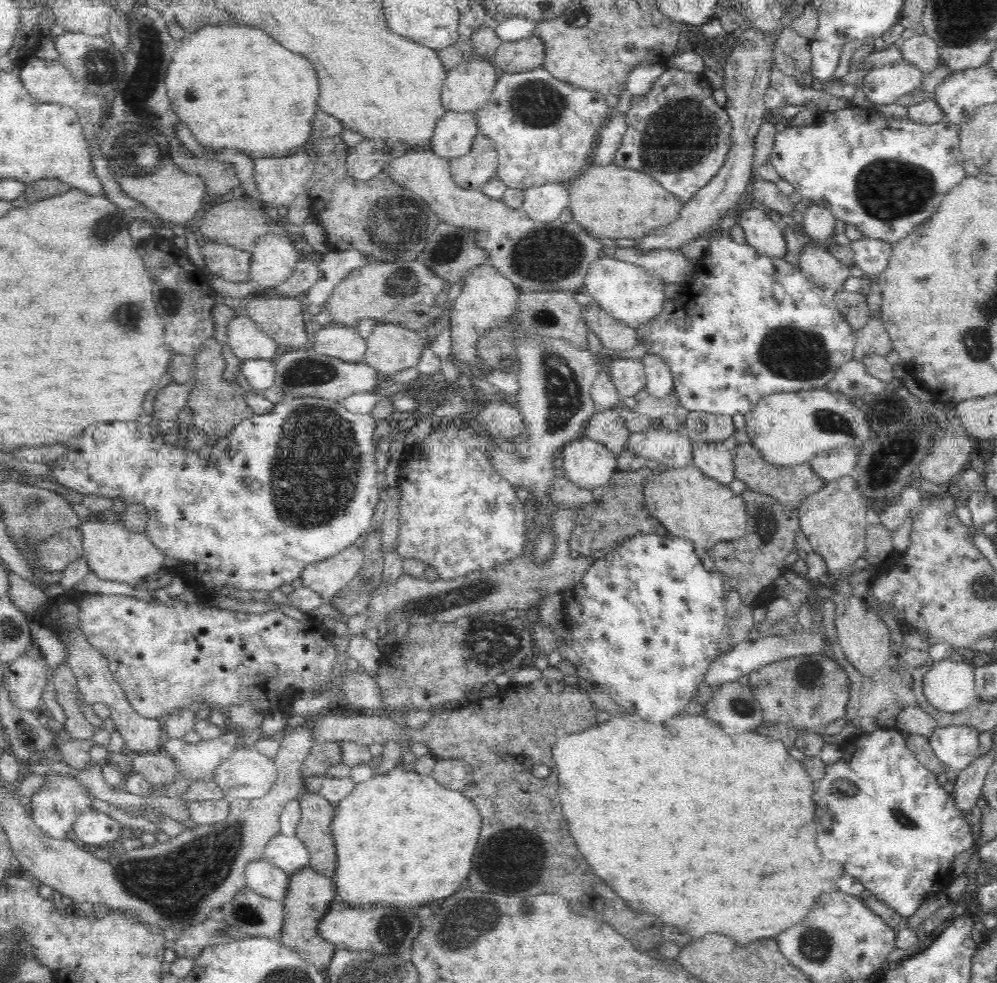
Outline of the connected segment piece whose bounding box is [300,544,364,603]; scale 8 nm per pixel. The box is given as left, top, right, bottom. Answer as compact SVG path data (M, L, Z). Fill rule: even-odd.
M354 544L330 558L306 565L300 577L304 587L318 592L324 603L331 603L352 582L363 562L362 548Z

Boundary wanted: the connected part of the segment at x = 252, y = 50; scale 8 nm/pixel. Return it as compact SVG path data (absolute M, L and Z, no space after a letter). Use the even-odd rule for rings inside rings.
M224 24L224 26L208 25L198 29L196 34L184 37L179 48L173 53L168 70L166 72L165 83L167 86L167 95L169 96L172 109L178 116L180 122L192 130L194 138L203 147L210 148L216 152L232 148L238 152L252 156L252 160L260 157L283 157L294 153L294 150L299 146L310 147L313 140L312 133L312 118L316 114L316 100L318 100L318 80L316 80L316 72L312 68L312 64L296 54L286 50L284 46L280 46L278 42L274 42L270 36L266 36L262 30L252 28L252 26L238 26L238 24Z

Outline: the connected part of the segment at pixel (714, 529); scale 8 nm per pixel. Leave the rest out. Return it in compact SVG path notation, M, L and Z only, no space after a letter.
M692 465L662 471L643 490L643 497L650 515L670 534L687 538L706 551L719 540L737 539L748 532L747 510L741 496Z

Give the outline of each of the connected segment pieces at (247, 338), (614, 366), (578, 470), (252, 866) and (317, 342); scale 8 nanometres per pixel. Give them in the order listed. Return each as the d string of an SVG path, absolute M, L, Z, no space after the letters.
M239 312L228 323L228 348L241 360L266 359L274 361L278 343L272 340L248 314Z
M613 358L608 370L616 390L622 397L635 396L646 387L645 366L641 359Z
M581 436L559 452L567 480L585 490L606 485L617 469L617 458L606 445Z
M264 858L248 862L244 874L247 886L260 896L282 901L288 894L289 874Z
M327 324L318 327L313 344L309 344L312 350L318 353L336 357L346 362L357 363L363 360L366 354L367 342L355 327L346 325Z

